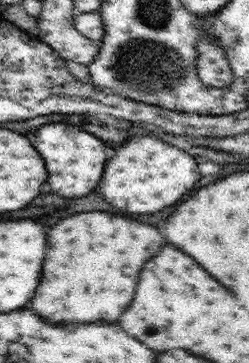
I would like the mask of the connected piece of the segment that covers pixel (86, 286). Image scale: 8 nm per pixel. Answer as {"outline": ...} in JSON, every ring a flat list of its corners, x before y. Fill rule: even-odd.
{"outline":[[109,212,69,216,47,234,43,278,31,304,39,316,53,324,117,320,133,300,143,264,165,244,155,226]]}

